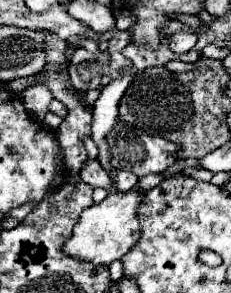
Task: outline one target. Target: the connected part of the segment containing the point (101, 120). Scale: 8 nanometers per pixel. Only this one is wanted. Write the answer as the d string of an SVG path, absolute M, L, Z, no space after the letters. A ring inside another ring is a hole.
M130 65L128 71L122 71L122 75L114 81L110 81L106 87L102 87L100 97L94 103L94 121L92 121L92 139L100 149L98 161L102 163L104 169L110 171L110 155L108 155L108 145L104 141L104 137L108 135L108 131L114 127L116 117L118 117L118 103L120 97L124 95L126 87L130 85L132 77L136 75L136 67Z

